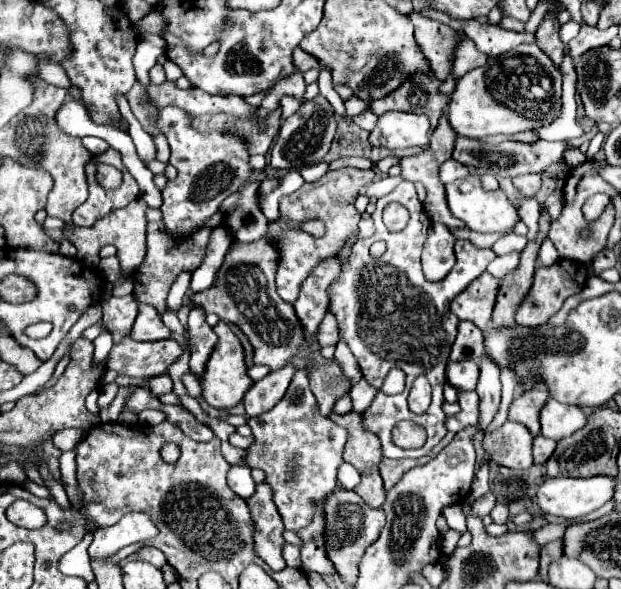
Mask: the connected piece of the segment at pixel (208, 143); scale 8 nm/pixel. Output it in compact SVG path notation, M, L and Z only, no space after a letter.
M165 108L157 114L157 126L171 146L171 164L177 168L177 178L167 182L163 190L163 222L169 232L187 234L199 228L205 218L215 214L221 202L235 194L251 176L249 154L241 138L225 134L199 134L189 126L189 116L177 108Z

